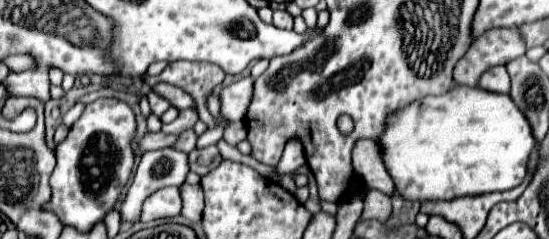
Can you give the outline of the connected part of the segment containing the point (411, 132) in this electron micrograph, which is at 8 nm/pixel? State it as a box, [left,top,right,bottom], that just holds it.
[377,86,533,202]

